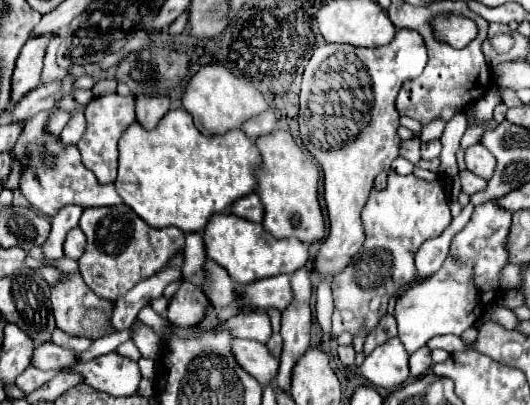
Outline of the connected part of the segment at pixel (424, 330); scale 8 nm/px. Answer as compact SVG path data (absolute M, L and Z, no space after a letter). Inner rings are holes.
M495 201L475 207L469 223L453 237L449 257L443 267L427 281L411 287L395 305L395 319L399 325L399 339L407 353L415 353L435 335L461 335L475 325L489 301L497 295L499 271L507 265L505 237L511 227L511 213ZM455 257L457 261L451 261Z

